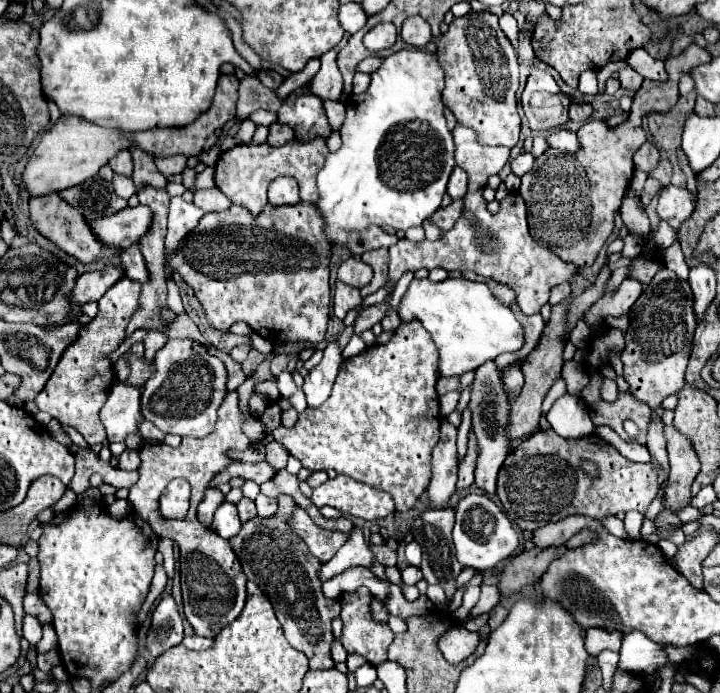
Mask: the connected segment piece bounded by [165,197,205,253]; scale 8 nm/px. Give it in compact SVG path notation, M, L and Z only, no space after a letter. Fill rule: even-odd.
M171 197L169 205L169 227L165 237L165 253L173 253L179 245L179 241L197 227L199 219L205 215L203 209L199 209L193 203L187 203L183 197Z

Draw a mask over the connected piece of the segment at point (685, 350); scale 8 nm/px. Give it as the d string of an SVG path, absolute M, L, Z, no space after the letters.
M663 267L657 271L657 275L651 279L649 285L643 287L643 293L639 295L639 299L635 301L635 305L629 311L629 319L631 325L625 333L625 351L621 353L621 361L623 361L623 377L631 387L633 397L637 397L639 401L645 401L649 407L659 407L661 401L667 395L677 393L683 387L683 373L687 367L687 359L691 355L691 347L693 347L693 333L697 327L697 315L693 309L693 291L689 287L687 281L675 281L669 279L673 277L673 273Z

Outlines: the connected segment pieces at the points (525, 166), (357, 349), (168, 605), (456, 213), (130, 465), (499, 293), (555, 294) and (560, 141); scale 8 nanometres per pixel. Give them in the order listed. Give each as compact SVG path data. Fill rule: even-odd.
M521 153L521 155L517 155L517 157L511 161L511 171L513 171L517 177L523 177L525 173L531 171L533 161L535 161L535 159L533 159L531 153Z
M353 335L351 341L347 343L347 347L343 349L343 359L351 359L351 357L355 357L357 353L363 353L365 349L367 349L367 345L359 339L359 335Z
M163 595L153 611L151 629L147 633L147 647L153 657L169 651L183 641L183 619L173 595Z
M457 199L457 201L451 201L451 205L447 205L445 209L439 209L435 211L435 215L431 215L431 221L441 229L441 231L449 231L455 221L461 217L463 213L463 199Z
M125 449L119 457L117 457L117 467L119 469L123 469L123 471L135 471L137 467L139 467L139 455L137 455L137 451L133 451L133 449Z
M479 277L479 281L483 281L483 283L493 291L493 295L495 295L499 301L503 301L505 305L515 303L515 293L511 293L509 287L505 287L505 285L501 285L501 283L495 283L493 279L483 279L483 277Z
M569 283L555 285L555 287L551 289L551 299L549 299L549 303L551 303L551 305L557 305L565 295L569 295L569 291L571 291L571 285L569 285Z
M555 129L555 131L547 133L545 139L547 139L549 147L555 147L555 149L561 149L561 151L567 151L567 153L575 153L579 149L577 135L569 129Z

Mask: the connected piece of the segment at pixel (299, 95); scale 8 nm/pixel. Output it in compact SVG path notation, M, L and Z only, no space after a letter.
M305 87L293 91L287 103L277 111L279 123L291 125L299 141L311 141L317 135L329 137L331 127L325 117L323 99L311 95Z

